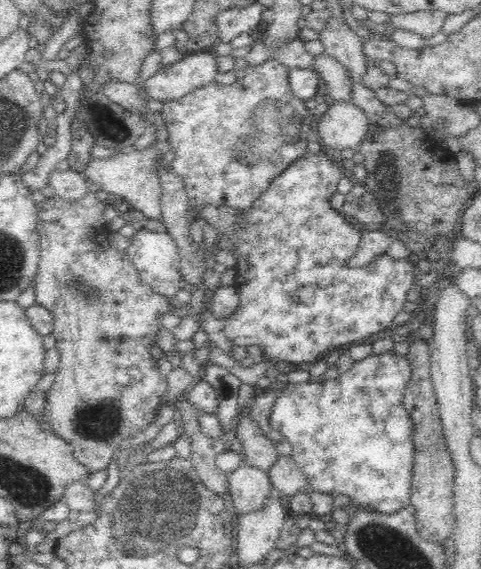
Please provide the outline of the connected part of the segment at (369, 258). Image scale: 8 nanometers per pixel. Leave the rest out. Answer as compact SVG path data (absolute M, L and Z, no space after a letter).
M361 229L359 231L359 247L355 249L355 253L347 259L345 265L349 267L365 267L371 265L375 259L387 255L391 243L395 243L387 231L369 231L369 229Z

